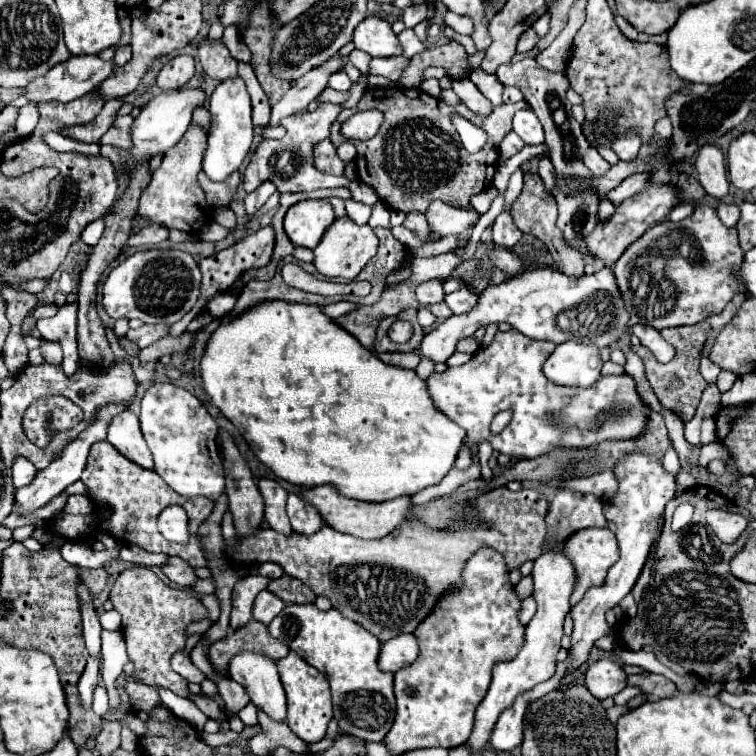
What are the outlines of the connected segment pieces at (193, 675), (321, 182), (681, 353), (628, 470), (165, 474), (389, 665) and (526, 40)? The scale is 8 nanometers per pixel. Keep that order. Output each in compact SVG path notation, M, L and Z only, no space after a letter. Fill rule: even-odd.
M183 650L175 652L173 658L171 658L171 666L177 674L181 674L187 682L195 682L195 684L201 684L205 680L205 674L191 662L191 656L185 654Z
M359 78L359 82L351 88L351 96L345 104L335 106L335 104L319 104L319 108L315 112L299 112L295 116L287 116L287 120L281 120L281 126L287 128L287 134L279 140L263 140L255 154L253 160L249 162L245 174L243 174L243 190L249 194L253 190L257 190L265 180L271 180L279 192L309 192L309 190L317 190L317 188L337 188L337 186L347 186L353 194L355 200L363 202L363 204L375 204L379 198L375 194L373 188L369 188L367 184L359 184L359 182L349 182L345 176L327 176L315 170L313 160L311 160L311 152L313 152L313 144L317 144L319 140L325 140L329 136L329 128L335 122L335 118L339 116L339 112L343 108L355 108L359 102L359 96L363 94L363 88L367 88L367 78Z
M737 294L737 296L727 304L727 308L725 308L721 314L711 316L709 320L703 320L703 322L699 322L699 324L695 324L695 326L663 328L663 330L661 330L661 336L663 336L669 344L673 344L673 348L675 348L675 352L677 352L675 358L673 358L669 364L659 362L659 360L657 360L651 352L647 352L647 348L643 348L643 346L635 346L635 348L633 348L635 354L637 354L637 356L643 360L643 364L645 364L647 380L649 380L653 392L657 394L661 406L667 408L667 410L679 412L685 422L693 418L693 414L695 414L695 410L697 410L697 404L699 404L699 398L701 398L701 392L703 392L703 388L707 386L707 382L703 380L703 376L701 376L701 372L699 372L699 360L701 360L701 356L707 356L707 354L711 352L711 346L713 346L717 334L719 334L721 328L739 312L739 308L741 308L741 304L743 304L745 298L747 298L745 294Z
M631 454L625 460L621 460L619 466L615 466L615 476L619 480L619 492L615 498L609 500L611 506L605 504L605 516L609 522L617 524L617 540L619 540L619 550L621 558L615 562L607 576L603 586L591 586L587 590L587 596L579 604L571 608L573 614L573 634L571 634L571 652L573 652L573 662L567 668L567 672L579 668L585 660L589 650L593 648L595 640L609 636L611 624L605 620L605 612L611 610L615 604L619 604L625 594L631 592L637 576L641 574L641 568L649 556L651 542L653 542L653 530L655 530L655 518L663 512L665 504L675 496L675 476L665 472L661 464L657 464L655 458L641 456L641 454Z
M153 382L141 400L141 430L153 452L155 472L183 498L205 496L217 500L225 490L223 466L217 454L217 424L207 408L185 388Z
M399 634L381 644L379 650L379 668L383 672L397 672L411 664L419 654L417 640L413 634Z
M529 28L529 30L525 30L525 32L521 34L519 44L517 44L517 52L519 52L519 54L523 54L523 52L531 52L531 50L537 46L537 42L539 42L537 32L535 32L533 28Z

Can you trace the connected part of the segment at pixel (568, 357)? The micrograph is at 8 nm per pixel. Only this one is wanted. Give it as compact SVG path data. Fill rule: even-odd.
M573 340L559 344L543 364L547 380L559 386L591 388L601 378L601 358L595 346L583 346Z

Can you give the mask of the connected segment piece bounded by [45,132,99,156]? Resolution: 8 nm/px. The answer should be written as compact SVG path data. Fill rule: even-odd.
M49 132L45 136L45 142L57 152L79 152L85 156L99 156L99 144L87 144L87 142L63 136L59 132Z

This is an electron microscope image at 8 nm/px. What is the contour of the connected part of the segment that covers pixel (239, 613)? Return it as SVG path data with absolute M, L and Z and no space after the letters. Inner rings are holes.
M247 576L235 584L233 594L231 594L231 600L233 600L231 630L237 630L251 620L255 596L263 588L267 588L267 584L269 584L269 578L265 578L265 576Z

